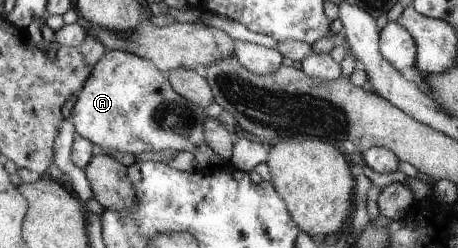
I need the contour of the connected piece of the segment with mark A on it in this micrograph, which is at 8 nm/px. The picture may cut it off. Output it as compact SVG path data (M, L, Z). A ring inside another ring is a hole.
M122 50L106 53L106 56L100 58L92 67L90 78L76 94L76 104L72 110L72 122L77 134L106 150L129 152L134 155L149 151L160 152L166 148L188 151L195 156L202 169L220 160L220 156L216 156L204 142L202 122L206 116L202 108L194 106L173 88L166 73L153 61Z

